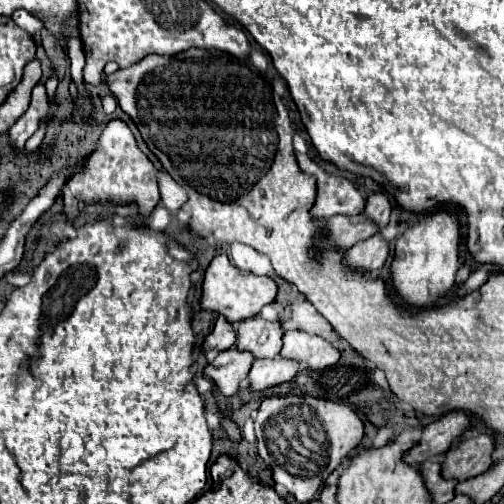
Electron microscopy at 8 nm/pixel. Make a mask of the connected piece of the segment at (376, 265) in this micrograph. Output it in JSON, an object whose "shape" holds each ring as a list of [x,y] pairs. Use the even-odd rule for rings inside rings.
{"shape":[[[376,233],[370,239],[350,247],[344,255],[346,255],[346,263],[354,265],[354,269],[376,273],[390,255],[390,243],[380,233]]]}

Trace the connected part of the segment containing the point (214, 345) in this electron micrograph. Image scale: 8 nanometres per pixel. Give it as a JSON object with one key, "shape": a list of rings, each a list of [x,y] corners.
{"shape":[[[218,317],[214,323],[214,329],[208,333],[204,341],[204,351],[210,351],[210,349],[224,351],[224,349],[230,349],[234,343],[236,343],[234,327],[226,321],[226,317]]]}

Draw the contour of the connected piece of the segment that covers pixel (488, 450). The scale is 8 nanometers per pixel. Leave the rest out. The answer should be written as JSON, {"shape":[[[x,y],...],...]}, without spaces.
{"shape":[[[490,433],[464,439],[458,447],[446,453],[446,461],[442,463],[442,475],[450,479],[466,481],[484,473],[492,465],[494,447],[496,447],[496,439]]]}

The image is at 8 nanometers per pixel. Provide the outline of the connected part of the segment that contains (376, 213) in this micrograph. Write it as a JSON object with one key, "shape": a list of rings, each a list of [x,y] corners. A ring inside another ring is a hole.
{"shape":[[[374,193],[368,197],[366,201],[366,209],[364,213],[378,225],[378,227],[386,227],[388,219],[390,219],[390,211],[392,211],[392,203],[384,193]]]}

